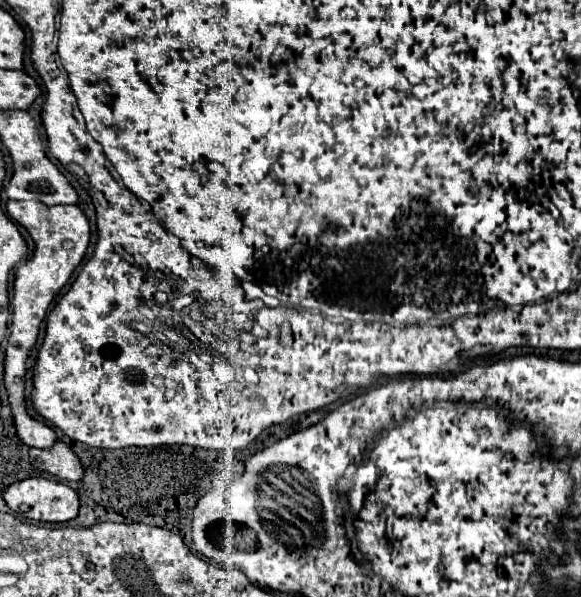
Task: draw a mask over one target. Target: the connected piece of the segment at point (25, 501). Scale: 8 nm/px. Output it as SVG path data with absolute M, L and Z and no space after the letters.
M29 477L29 479L9 485L5 491L5 503L17 515L21 515L25 519L33 519L33 521L43 521L43 523L45 521L53 521L53 523L71 521L77 517L77 511L79 511L77 493L67 485L63 485L59 481L45 479L45 477Z

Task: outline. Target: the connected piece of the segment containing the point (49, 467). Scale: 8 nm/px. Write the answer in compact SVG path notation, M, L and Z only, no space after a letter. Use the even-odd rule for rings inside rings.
M57 441L49 449L29 449L31 465L39 471L55 475L67 481L79 481L83 477L83 467L79 457L65 443Z

